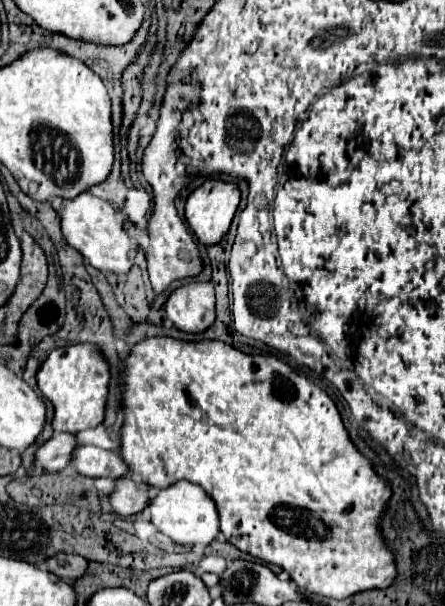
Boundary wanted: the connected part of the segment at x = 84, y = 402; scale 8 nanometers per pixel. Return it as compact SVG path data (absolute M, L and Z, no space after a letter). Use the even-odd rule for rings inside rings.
M80 343L70 347L60 347L50 353L50 357L40 367L38 387L48 397L56 409L52 427L54 431L78 433L90 427L96 427L104 421L108 383L110 383L110 363L102 355L100 347L92 343Z

